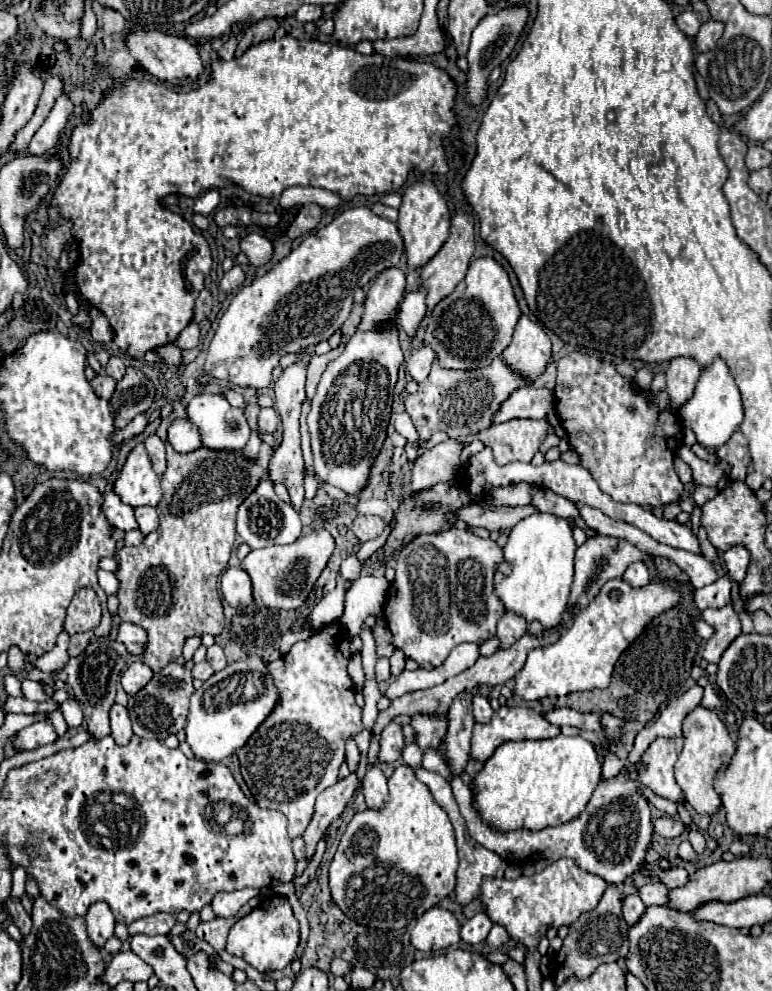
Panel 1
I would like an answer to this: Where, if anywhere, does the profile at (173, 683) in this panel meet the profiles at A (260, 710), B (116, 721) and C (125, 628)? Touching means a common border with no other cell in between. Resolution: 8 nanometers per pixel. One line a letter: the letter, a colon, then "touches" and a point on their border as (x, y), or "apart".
A: touches (188, 708)
B: touches (130, 720)
C: apart

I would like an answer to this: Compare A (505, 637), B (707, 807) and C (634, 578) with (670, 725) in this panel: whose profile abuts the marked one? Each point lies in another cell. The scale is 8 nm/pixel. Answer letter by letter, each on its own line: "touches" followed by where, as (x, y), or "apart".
A: apart
B: touches (684, 717)
C: apart

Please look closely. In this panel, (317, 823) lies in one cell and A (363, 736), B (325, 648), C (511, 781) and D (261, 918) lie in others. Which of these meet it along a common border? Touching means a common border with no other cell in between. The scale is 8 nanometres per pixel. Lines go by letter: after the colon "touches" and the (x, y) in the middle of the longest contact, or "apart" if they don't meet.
A: touches (357, 777)
B: touches (314, 805)
C: apart
D: apart

